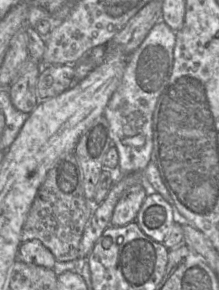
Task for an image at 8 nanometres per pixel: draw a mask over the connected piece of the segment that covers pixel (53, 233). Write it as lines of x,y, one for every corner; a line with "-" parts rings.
68,153
56,161
40,186
22,229
22,242
39,240
57,261
76,260
92,211
93,204
85,198
81,168
74,153

